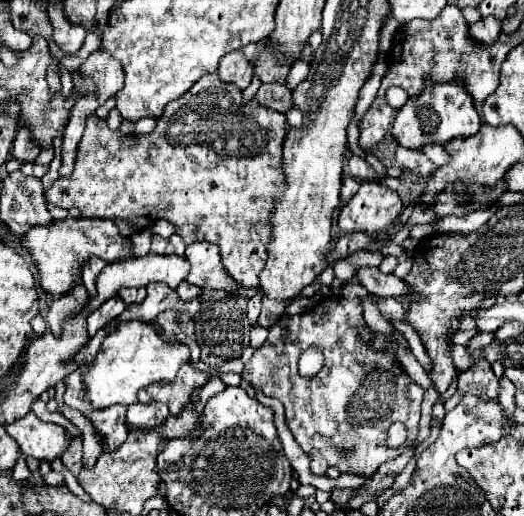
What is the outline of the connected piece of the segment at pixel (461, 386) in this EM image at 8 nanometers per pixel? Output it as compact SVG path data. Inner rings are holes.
M477 359L475 365L463 373L459 373L457 389L465 395L481 395L485 399L497 399L499 395L499 379L491 371L491 363L485 363L485 359Z

